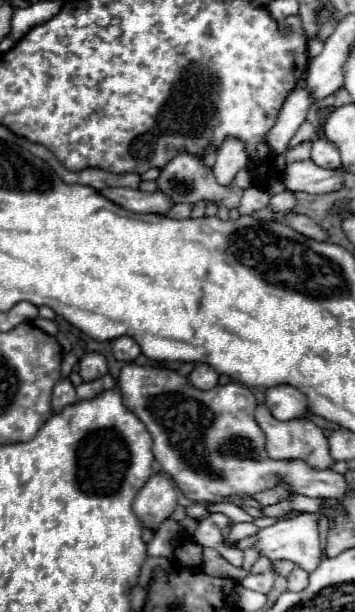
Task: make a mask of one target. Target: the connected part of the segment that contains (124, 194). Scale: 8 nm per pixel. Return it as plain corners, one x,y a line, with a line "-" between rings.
112,187
100,191
104,197
112,199
116,205
134,211
134,213
166,213
174,207
170,195
162,191
146,193
140,189
126,189
126,187

